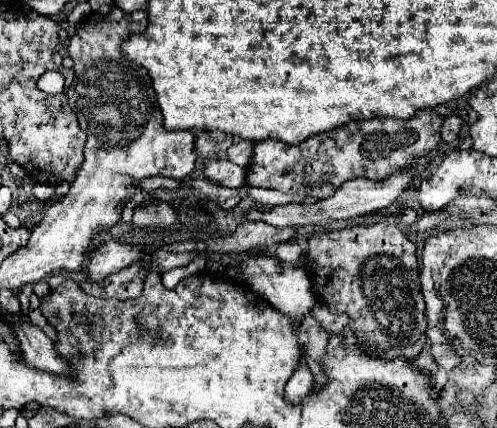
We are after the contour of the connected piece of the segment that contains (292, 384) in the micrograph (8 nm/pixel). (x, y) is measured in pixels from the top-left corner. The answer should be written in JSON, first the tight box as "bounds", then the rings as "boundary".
{"bounds":[285,356,315,404],"boundary":[[[303,356],[299,360],[293,376],[285,384],[285,402],[301,404],[311,394],[313,388],[315,388],[315,378],[313,378],[313,372],[309,372],[309,364]]]}

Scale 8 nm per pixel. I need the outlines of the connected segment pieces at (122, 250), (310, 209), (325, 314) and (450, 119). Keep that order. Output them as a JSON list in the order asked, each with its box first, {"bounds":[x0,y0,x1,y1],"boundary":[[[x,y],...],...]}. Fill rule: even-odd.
[{"bounds":[87,242,143,282],"boundary":[[[107,242],[91,254],[91,260],[87,264],[87,276],[93,282],[103,280],[105,276],[119,272],[121,268],[125,268],[133,262],[139,262],[141,256],[143,256],[143,250],[139,246]]]},{"bounds":[247,170,413,228],"boundary":[[[409,170],[395,172],[395,174],[391,174],[389,178],[385,178],[381,182],[373,182],[373,180],[367,180],[367,178],[357,178],[357,180],[345,182],[343,188],[339,188],[333,196],[316,203],[285,204],[285,206],[275,206],[269,212],[251,210],[247,216],[249,216],[249,220],[263,220],[263,222],[273,224],[273,226],[295,226],[295,228],[309,226],[309,224],[323,224],[328,220],[349,220],[357,218],[357,216],[371,214],[371,212],[379,212],[379,210],[391,206],[399,198],[399,194],[411,184],[411,180],[413,180],[413,174]]]},{"bounds":[311,302,347,334],"boundary":[[[315,302],[311,316],[319,322],[319,326],[323,326],[325,332],[329,334],[341,334],[343,328],[347,326],[347,316],[345,314],[333,314],[327,310],[327,306],[323,302]]]},{"bounds":[441,114,463,142],"boundary":[[[451,114],[445,118],[441,126],[441,140],[443,142],[455,142],[463,130],[463,118],[459,114]]]}]

